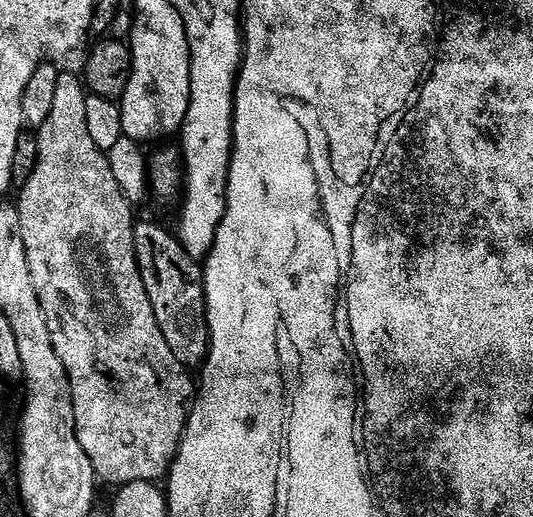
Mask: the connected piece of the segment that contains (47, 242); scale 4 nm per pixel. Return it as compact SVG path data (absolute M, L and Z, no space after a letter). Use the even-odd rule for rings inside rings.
M65 70L59 71L56 95L52 101L52 111L48 113L48 122L44 122L36 132L38 137L36 170L32 174L32 178L28 178L28 182L21 185L22 197L16 200L16 207L22 223L28 266L32 270L32 286L36 286L36 294L40 298L40 306L44 310L44 318L48 322L48 330L52 334L52 346L56 346L56 354L60 354L60 362L64 362L64 370L70 379L76 434L80 438L80 446L84 446L84 454L88 454L88 462L92 462L95 477L101 483L103 480L106 484L114 484L113 486L144 482L145 480L158 482L169 473L182 436L186 433L186 423L196 395L196 384L195 381L190 381L191 373L186 365L179 362L176 354L172 354L172 346L168 346L168 342L160 330L156 310L152 310L152 302L148 298L148 290L144 286L144 278L138 268L138 259L134 249L135 209L120 190L116 177L112 174L109 155L101 152L96 146L96 142L92 142L92 138L88 134L87 95L88 89L81 75L73 76L72 73L65 72Z

